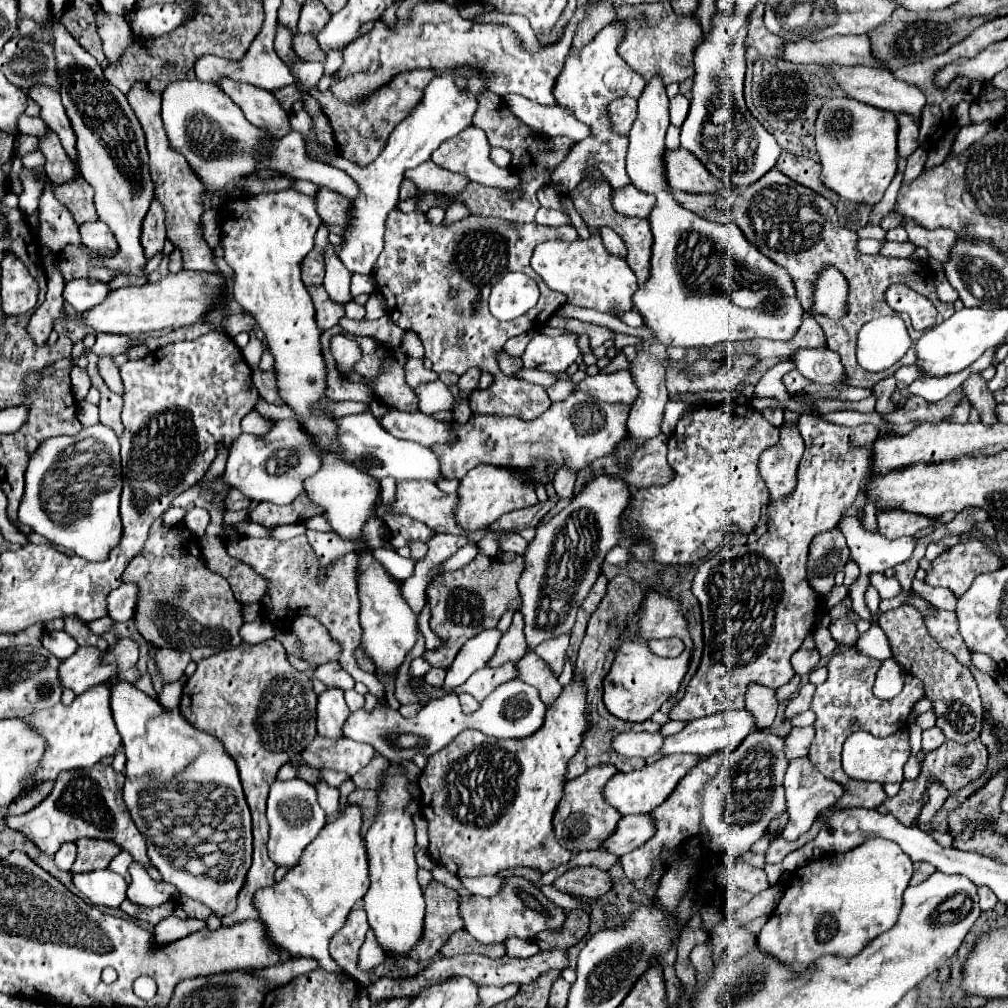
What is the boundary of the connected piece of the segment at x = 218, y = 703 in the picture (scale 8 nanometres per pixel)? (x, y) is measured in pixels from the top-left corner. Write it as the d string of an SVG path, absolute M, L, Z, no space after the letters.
M268 639L256 645L240 643L230 651L202 659L196 673L186 681L180 711L188 723L222 741L224 749L238 765L244 795L252 811L252 867L238 893L238 909L222 917L222 925L258 919L252 897L258 889L274 883L274 871L278 869L266 851L268 789L270 783L274 783L278 769L292 757L298 757L302 747L316 737L316 693L308 675L288 663L284 647L278 641Z

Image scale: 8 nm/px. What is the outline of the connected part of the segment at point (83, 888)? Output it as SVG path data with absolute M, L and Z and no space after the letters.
M110 869L72 875L72 881L92 905L116 909L126 899L126 881Z

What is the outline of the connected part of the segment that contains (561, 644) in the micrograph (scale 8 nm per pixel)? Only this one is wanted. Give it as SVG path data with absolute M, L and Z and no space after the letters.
M560 635L544 643L540 643L534 653L546 663L546 665L552 665L552 673L556 677L560 677L562 673L562 667L564 667L564 659L566 659L567 649L569 647L569 636Z

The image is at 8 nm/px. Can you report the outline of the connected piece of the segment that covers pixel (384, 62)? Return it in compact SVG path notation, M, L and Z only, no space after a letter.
M446 1L422 3L414 9L414 15L408 23L398 21L398 29L390 31L382 21L374 23L374 29L366 35L360 35L344 49L344 63L334 73L330 91L344 103L360 103L382 85L402 71L412 69L432 69L444 73L444 69L470 67L486 75L486 87L496 95L518 93L540 105L554 105L554 81L562 71L566 55L572 45L576 23L586 13L586 5L576 9L572 23L566 27L562 39L556 45L542 47L538 53L526 53L520 47L516 33L506 25L480 25L464 19L454 5Z

